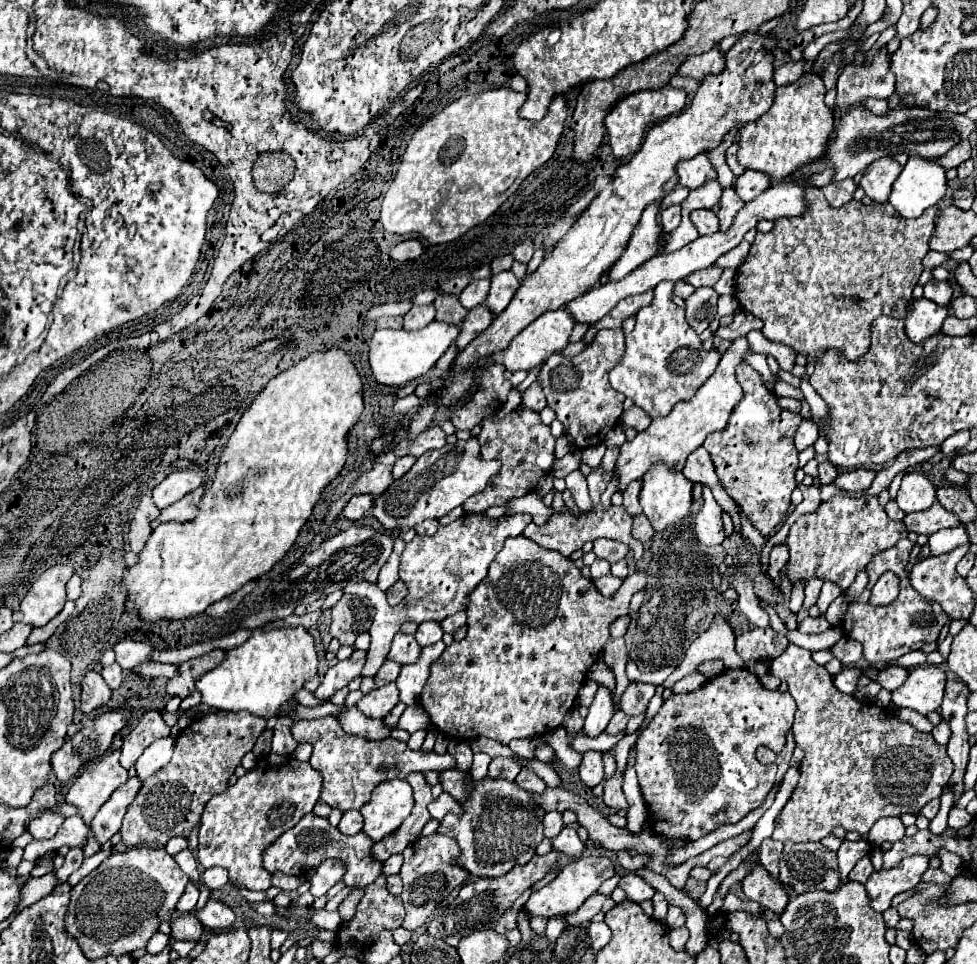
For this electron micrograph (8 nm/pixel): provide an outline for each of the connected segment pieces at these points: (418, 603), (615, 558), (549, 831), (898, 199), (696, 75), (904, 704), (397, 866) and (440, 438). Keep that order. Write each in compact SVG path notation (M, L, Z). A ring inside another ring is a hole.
M463 514L461 518L457 518L455 522L451 522L447 526L439 526L437 534L433 534L433 536L417 534L405 546L405 550L401 554L399 577L405 581L409 593L407 598L403 598L401 604L397 604L397 606L390 606L385 593L367 580L347 584L344 588L345 593L359 596L359 598L367 598L375 606L375 618L369 628L371 646L369 646L367 664L363 668L363 676L377 674L377 670L381 668L381 664L387 658L393 636L399 632L403 622L427 622L427 620L441 622L445 616L467 610L471 592L487 576L489 562L503 548L503 542L509 536L519 536L529 522L531 522L529 514L515 514L509 518L497 518L497 520L491 520L491 518L485 518L479 514Z
M599 538L599 540L593 542L593 552L597 554L597 558L603 558L603 560L613 564L613 562L619 562L619 560L623 560L627 556L629 546L623 544L623 542Z
M549 812L549 814L545 814L543 824L545 824L545 836L547 836L549 840L555 838L555 836L561 832L561 828L563 828L561 814L559 814L559 812Z
M909 156L903 172L893 184L889 202L903 218L917 218L925 208L943 200L945 194L945 168L931 158Z
M715 46L711 52L689 56L677 70L679 76L687 76L693 80L703 80L707 74L719 74L725 66L725 58L721 56L719 48Z
M917 666L909 672L903 686L893 690L893 704L899 708L913 708L927 714L939 708L945 688L945 672L939 666Z
M395 854L395 856L389 856L385 860L385 866L383 866L383 874L389 876L389 874L397 874L401 870L401 864L403 864L403 856L401 854Z
M431 426L429 430L425 430L421 436L417 436L411 444L403 444L395 448L397 456L405 456L405 454L413 454L413 456L421 456L427 450L435 450L435 448L443 448L445 442L445 432L439 426Z

